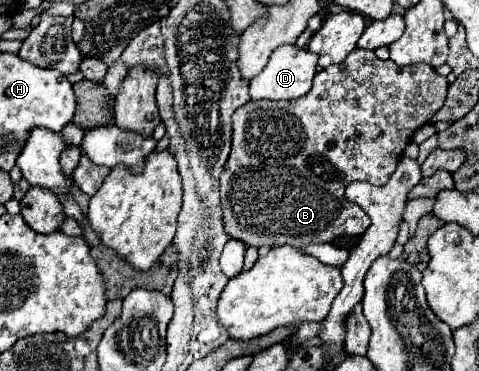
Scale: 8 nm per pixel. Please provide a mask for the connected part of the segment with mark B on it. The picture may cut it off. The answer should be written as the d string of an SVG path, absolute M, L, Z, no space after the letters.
M354 48L344 62L320 70L314 78L312 90L304 98L298 98L292 102L272 102L272 100L252 102L250 100L248 104L240 106L232 116L232 126L234 126L234 130L232 130L232 152L230 152L230 158L224 166L224 174L220 176L220 198L222 198L222 208L224 208L224 230L226 230L226 234L234 240L244 242L246 246L290 244L294 248L302 248L310 242L332 242L338 236L360 236L360 234L364 234L370 226L370 218L360 206L346 202L344 186L352 180L364 180L370 184L384 186L388 182L388 178L392 176L392 172L396 170L400 154L404 152L406 144L412 140L414 132L420 126L428 124L432 120L432 114L436 114L436 110L442 108L442 104L446 100L446 90L448 90L446 78L438 76L434 72L434 68L428 64L412 64L412 66L400 68L392 60L380 60L372 50Z

